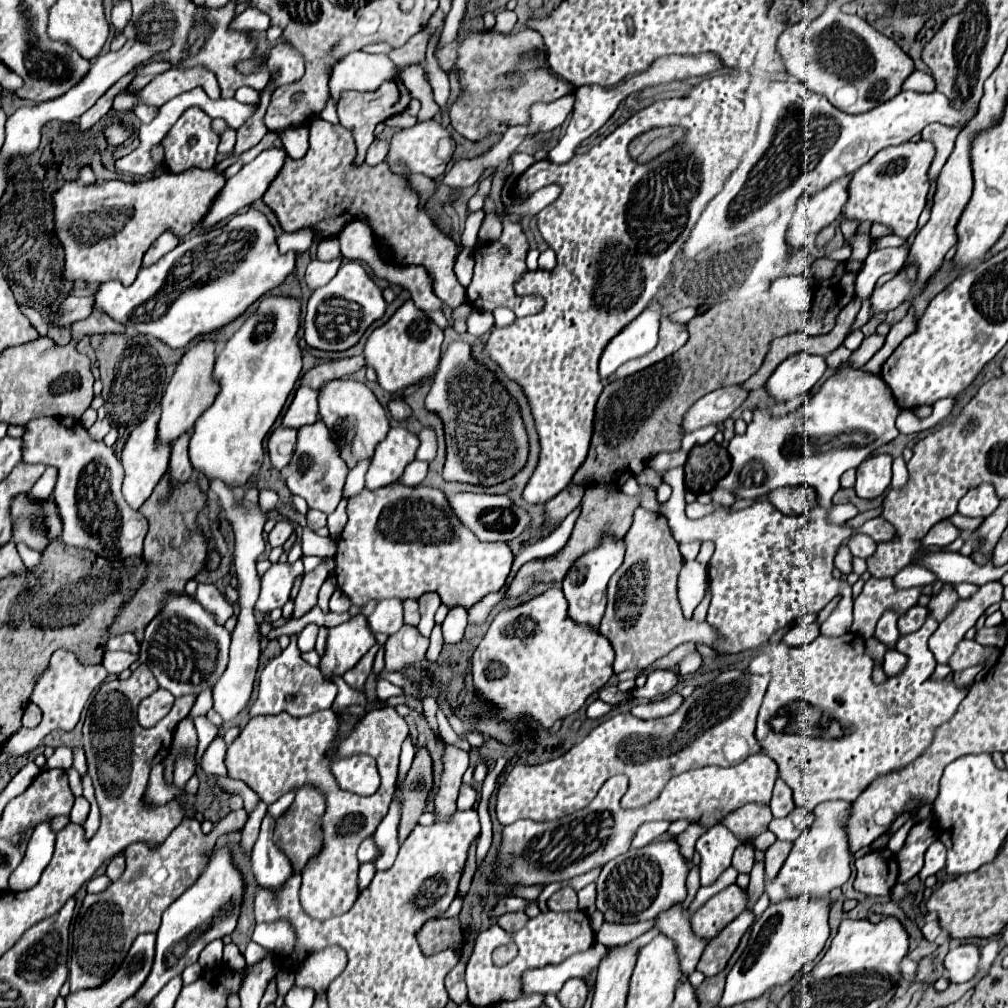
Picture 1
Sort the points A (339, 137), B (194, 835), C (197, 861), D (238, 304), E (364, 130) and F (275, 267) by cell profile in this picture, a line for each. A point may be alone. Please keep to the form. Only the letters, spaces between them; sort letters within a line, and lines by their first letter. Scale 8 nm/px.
A
B C
D F
E

